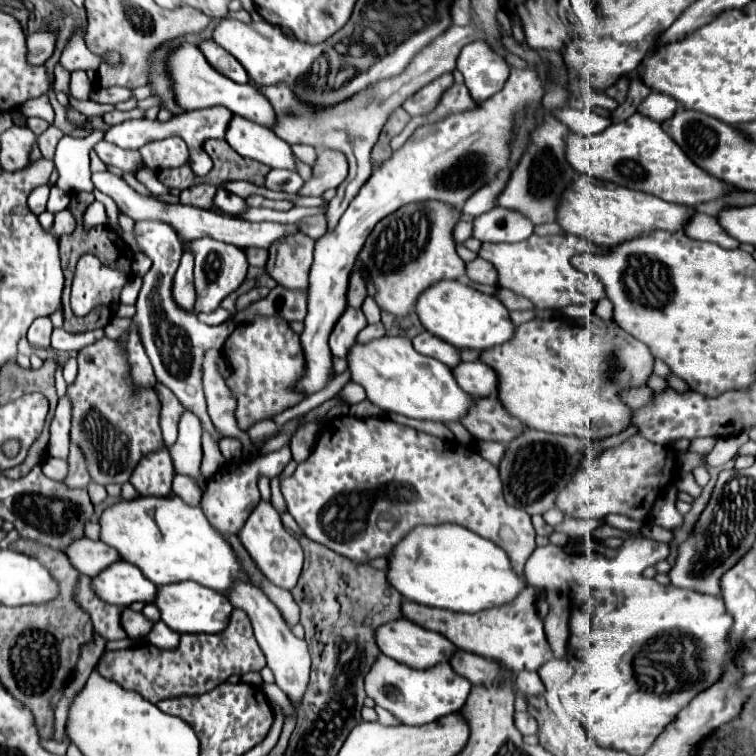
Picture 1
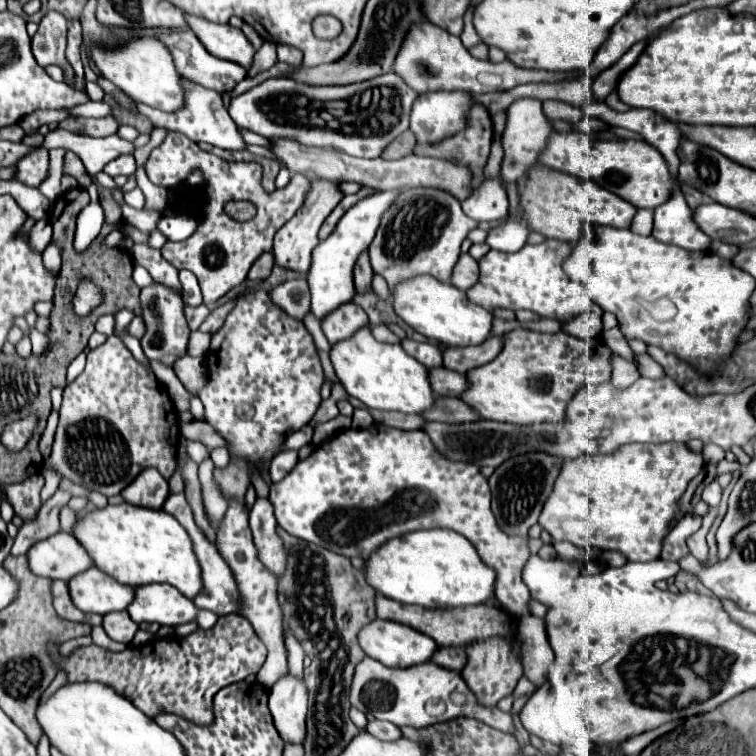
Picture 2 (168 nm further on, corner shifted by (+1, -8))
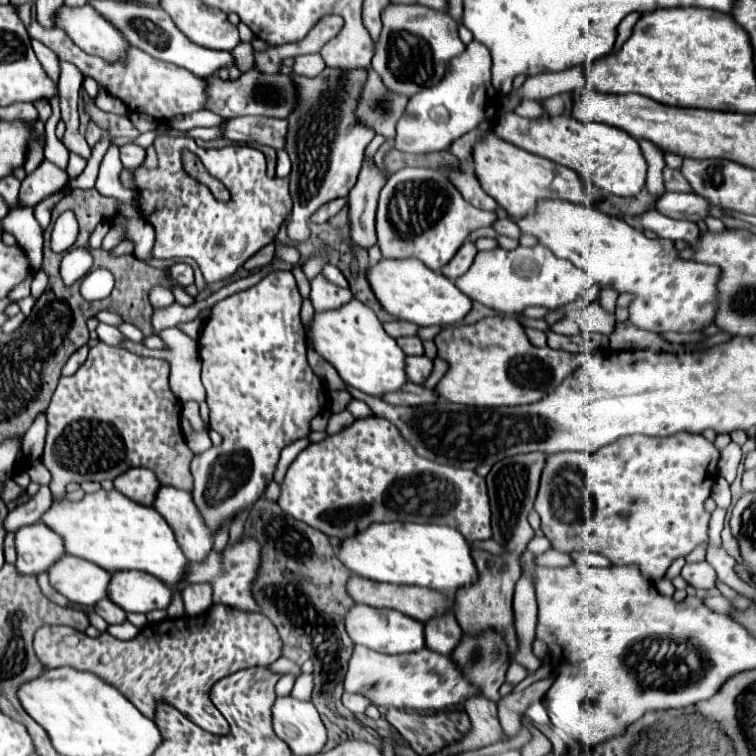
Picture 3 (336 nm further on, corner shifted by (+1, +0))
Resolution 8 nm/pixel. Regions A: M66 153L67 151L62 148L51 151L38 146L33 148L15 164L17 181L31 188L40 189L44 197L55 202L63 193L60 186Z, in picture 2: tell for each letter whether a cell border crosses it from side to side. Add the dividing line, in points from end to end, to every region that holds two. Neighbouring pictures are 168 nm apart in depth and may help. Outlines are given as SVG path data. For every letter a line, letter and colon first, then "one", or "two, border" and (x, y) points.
A: two, border (49, 151), (47, 176), (39, 188)

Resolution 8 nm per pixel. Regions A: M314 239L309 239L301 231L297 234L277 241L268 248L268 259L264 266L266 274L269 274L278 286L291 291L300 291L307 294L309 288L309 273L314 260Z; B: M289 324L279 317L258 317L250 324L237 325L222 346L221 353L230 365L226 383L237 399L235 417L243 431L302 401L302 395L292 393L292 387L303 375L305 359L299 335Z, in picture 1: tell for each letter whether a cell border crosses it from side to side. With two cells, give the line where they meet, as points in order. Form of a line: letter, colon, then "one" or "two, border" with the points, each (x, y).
A: one
B: one

